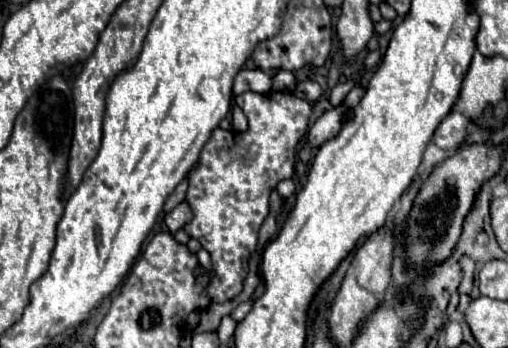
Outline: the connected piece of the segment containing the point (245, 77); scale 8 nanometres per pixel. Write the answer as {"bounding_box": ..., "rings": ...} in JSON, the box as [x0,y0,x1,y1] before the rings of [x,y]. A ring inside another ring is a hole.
{"bounding_box":[233,68,271,96],"rings":[[[253,68],[253,70],[241,70],[237,76],[235,76],[235,84],[233,84],[233,94],[239,96],[243,92],[269,92],[271,90],[271,76],[265,74],[263,70],[259,68]]]}

